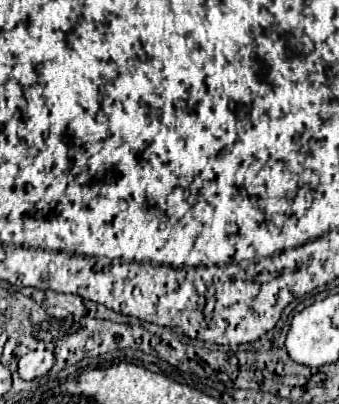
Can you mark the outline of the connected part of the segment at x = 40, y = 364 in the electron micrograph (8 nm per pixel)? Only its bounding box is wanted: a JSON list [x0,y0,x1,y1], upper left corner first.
[18,350,54,380]

